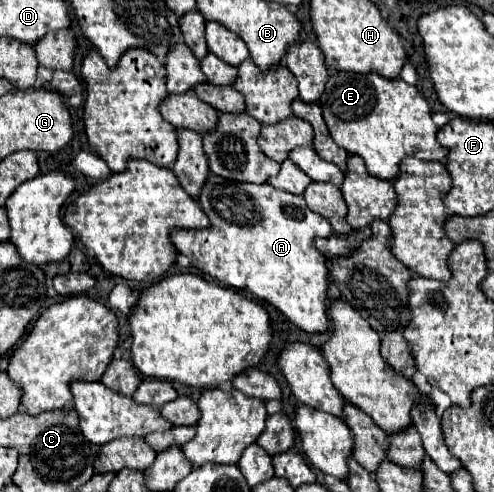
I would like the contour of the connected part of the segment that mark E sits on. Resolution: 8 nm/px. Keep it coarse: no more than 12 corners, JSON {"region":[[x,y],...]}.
{"region":[[332,75],[320,109],[336,145],[394,179],[444,161],[432,109],[402,79]]}

